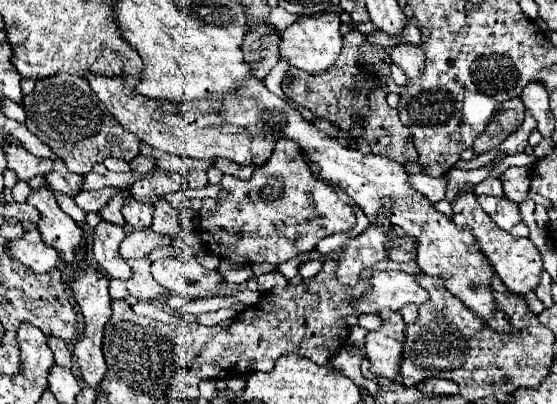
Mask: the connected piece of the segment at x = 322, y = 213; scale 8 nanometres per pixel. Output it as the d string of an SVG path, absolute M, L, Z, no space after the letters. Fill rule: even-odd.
M280 137L276 141L272 157L262 167L256 169L256 175L250 181L224 175L220 183L222 183L222 191L218 193L218 197L202 201L202 209L198 211L198 219L200 219L198 233L208 251L218 255L220 259L232 261L238 265L270 263L274 265L274 271L278 271L278 265L302 253L314 251L324 237L350 231L356 225L354 209L342 203L330 185L314 179L302 149L298 147L296 141L286 137Z

